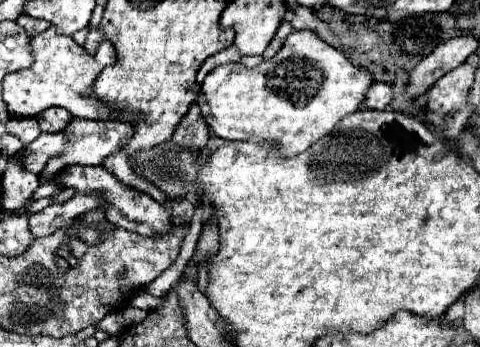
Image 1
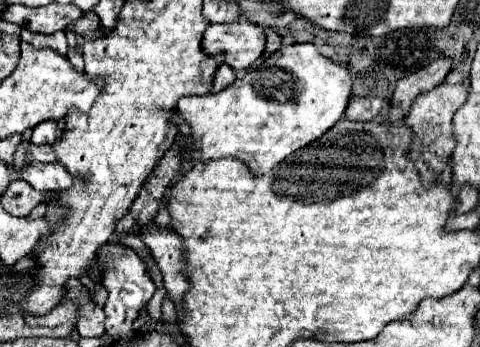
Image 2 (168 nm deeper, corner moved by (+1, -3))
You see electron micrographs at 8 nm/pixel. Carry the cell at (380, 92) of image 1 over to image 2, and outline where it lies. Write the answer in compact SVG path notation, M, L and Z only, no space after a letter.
M352 97L346 109L346 119L350 121L372 121L382 109L384 99L380 97Z

